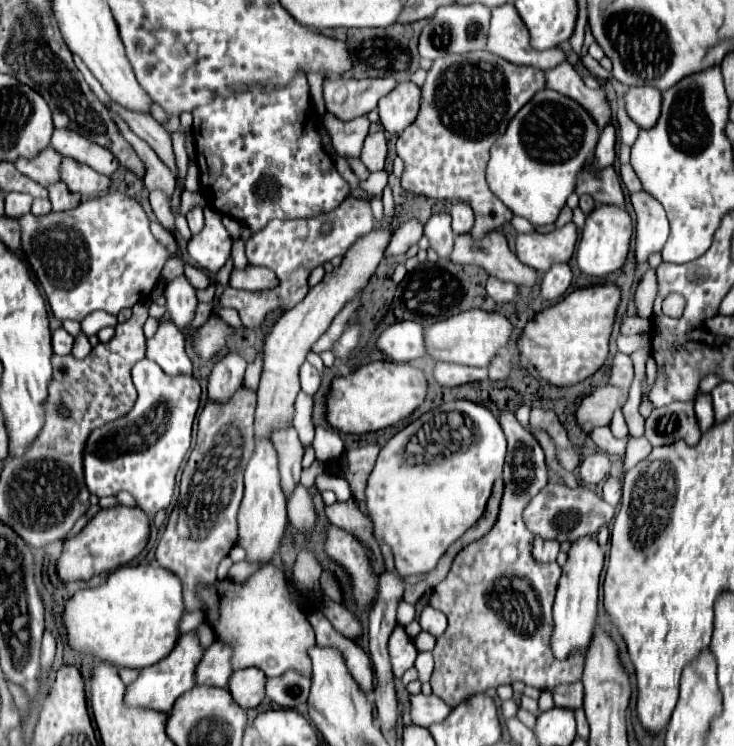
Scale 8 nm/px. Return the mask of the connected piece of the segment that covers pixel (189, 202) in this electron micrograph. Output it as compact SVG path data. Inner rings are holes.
M185 190L182 194L181 205L179 208L180 214L185 216L196 205L201 206L202 208L206 206L206 201L201 193Z

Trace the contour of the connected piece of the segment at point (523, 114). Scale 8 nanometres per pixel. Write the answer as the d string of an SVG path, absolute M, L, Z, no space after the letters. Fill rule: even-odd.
M544 89L544 91L536 93L518 111L518 115L514 115L514 119L508 123L506 131L498 137L498 141L490 149L490 159L486 165L488 187L514 215L528 219L532 225L554 223L560 209L566 205L568 195L574 191L576 173L582 169L584 161L594 151L598 137L600 137L598 127L584 107L580 107L576 101L560 95L558 91Z

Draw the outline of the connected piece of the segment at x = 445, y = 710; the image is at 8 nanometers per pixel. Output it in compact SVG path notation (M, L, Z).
M410 695L410 717L412 723L422 725L422 727L430 727L432 723L440 723L448 717L448 713L452 711L442 699L438 699L436 695Z

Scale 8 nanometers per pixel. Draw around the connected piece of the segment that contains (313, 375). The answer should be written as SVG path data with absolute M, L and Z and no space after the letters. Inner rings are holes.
M308 361L302 365L300 369L300 383L302 383L302 389L308 393L308 395L314 395L320 387L320 373L314 365L310 365Z

